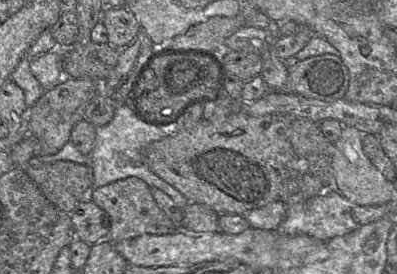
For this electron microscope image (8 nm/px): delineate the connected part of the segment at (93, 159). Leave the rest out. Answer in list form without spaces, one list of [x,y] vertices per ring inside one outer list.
[[[126,103],[116,109],[111,122],[96,128],[95,143],[89,156],[84,156],[75,148],[72,142],[68,142],[56,154],[34,157],[28,164],[36,165],[55,161],[70,161],[79,164],[88,164],[93,169],[93,188],[99,188],[128,177],[136,177],[146,182],[150,187],[156,187],[163,191],[172,198],[178,207],[184,209],[190,201],[173,186],[154,174],[148,168],[142,156],[142,150],[149,143],[163,139],[174,125],[175,122],[170,123],[168,126],[149,124],[140,119],[134,109]]]

